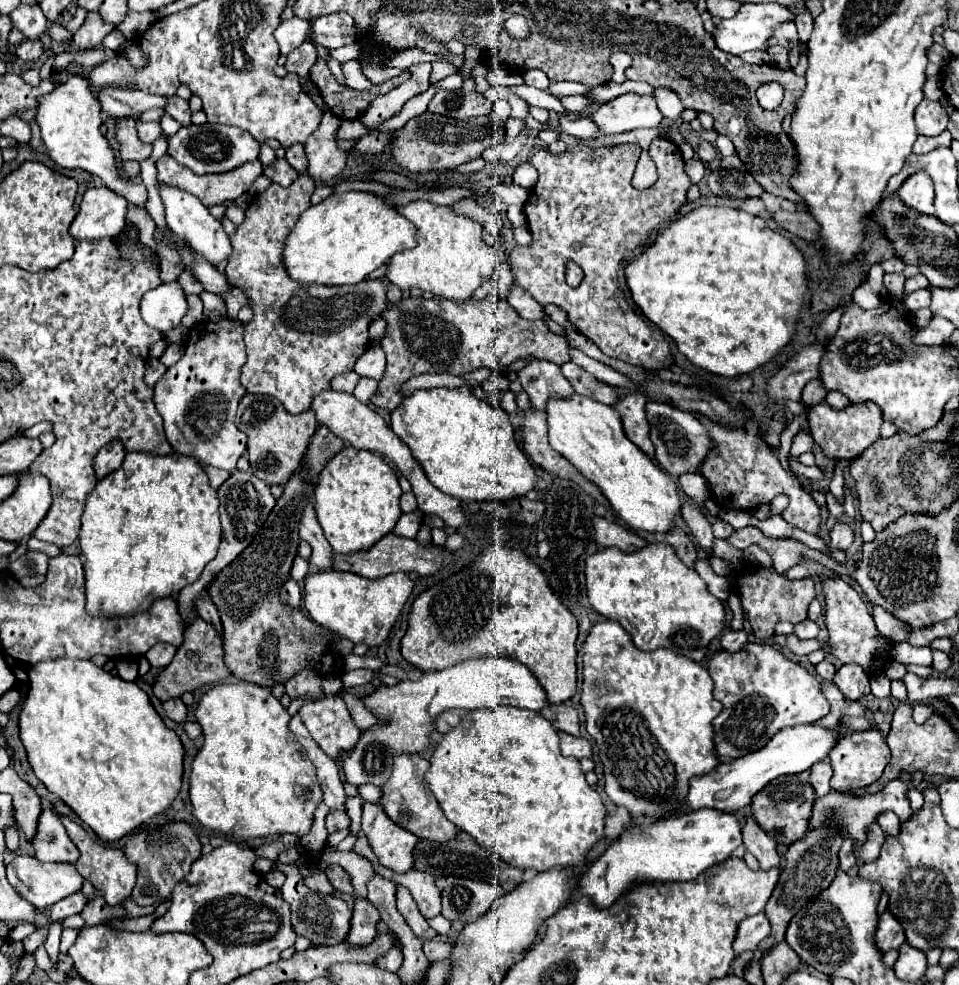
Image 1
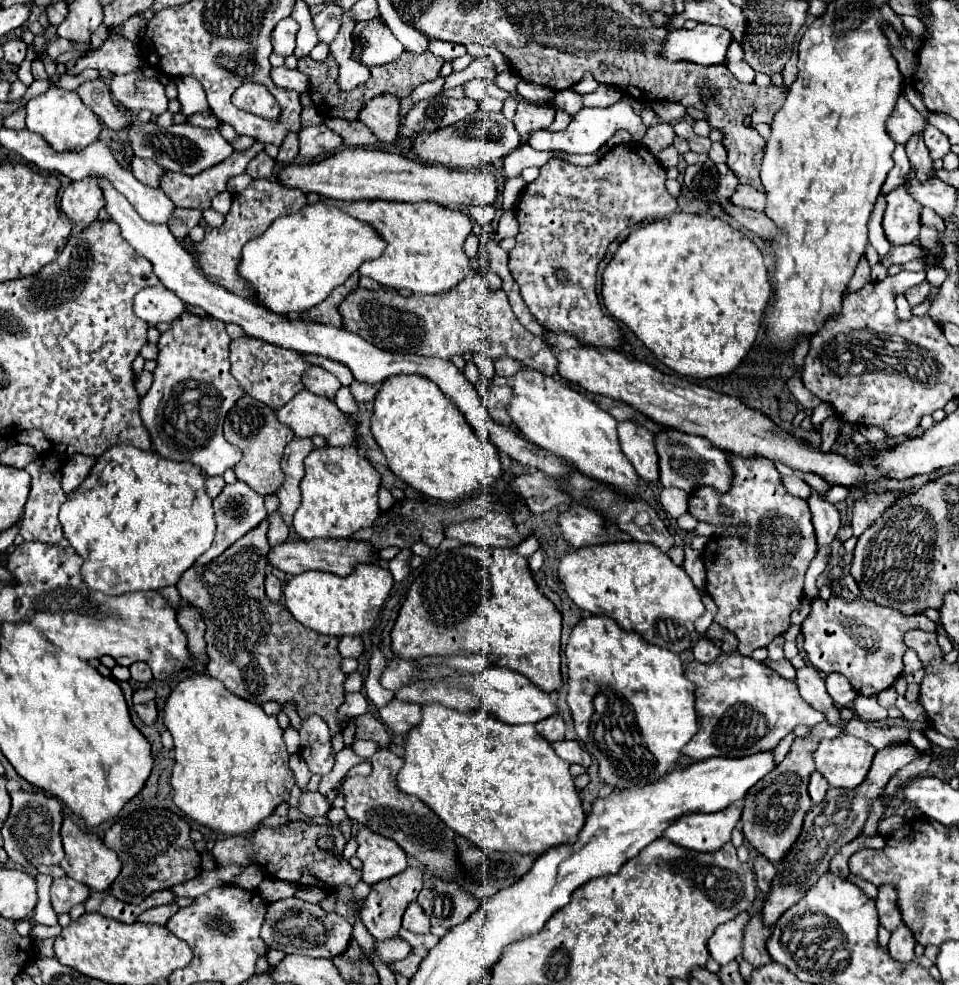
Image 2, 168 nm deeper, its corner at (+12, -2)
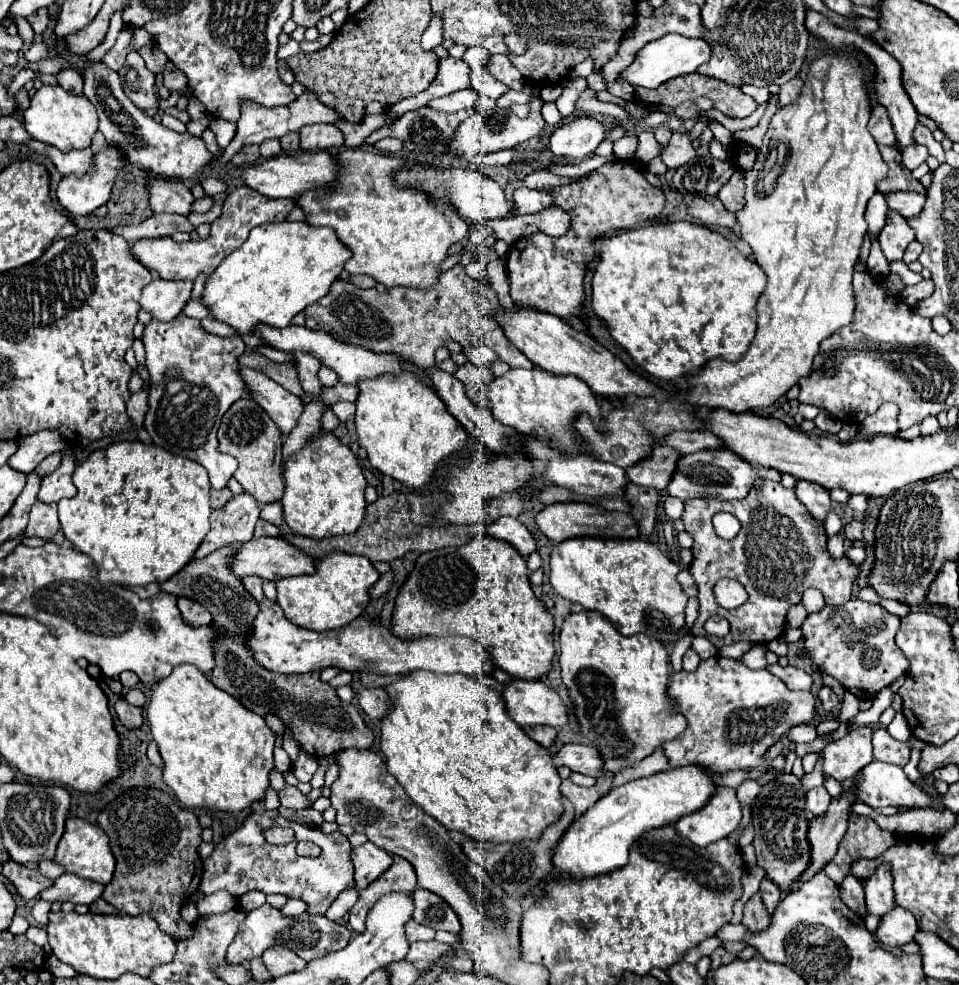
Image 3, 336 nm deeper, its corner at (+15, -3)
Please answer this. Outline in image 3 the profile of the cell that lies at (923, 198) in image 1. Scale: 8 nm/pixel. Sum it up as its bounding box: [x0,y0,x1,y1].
[879,209,915,261]

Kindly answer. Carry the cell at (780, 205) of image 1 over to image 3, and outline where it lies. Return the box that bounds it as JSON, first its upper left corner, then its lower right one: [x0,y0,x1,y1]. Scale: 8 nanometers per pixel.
[717,171,745,211]

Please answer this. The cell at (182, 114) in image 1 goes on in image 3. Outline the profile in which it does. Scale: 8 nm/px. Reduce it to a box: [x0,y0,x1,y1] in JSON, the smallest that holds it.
[119,53,159,111]

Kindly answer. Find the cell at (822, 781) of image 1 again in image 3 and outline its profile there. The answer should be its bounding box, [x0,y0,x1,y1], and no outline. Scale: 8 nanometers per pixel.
[807,785,831,815]

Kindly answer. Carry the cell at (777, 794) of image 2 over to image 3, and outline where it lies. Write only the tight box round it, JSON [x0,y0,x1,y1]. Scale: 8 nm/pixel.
[751,773,809,891]

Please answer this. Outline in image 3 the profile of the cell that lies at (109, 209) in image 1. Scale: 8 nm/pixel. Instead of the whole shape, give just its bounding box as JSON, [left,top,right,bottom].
[57,147,123,215]

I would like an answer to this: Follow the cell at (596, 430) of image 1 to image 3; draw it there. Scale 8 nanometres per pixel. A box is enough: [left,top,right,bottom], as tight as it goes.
[487,367,603,449]

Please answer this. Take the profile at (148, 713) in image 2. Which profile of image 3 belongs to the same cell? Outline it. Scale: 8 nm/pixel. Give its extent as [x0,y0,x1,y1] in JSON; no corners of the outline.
[115,699,143,729]

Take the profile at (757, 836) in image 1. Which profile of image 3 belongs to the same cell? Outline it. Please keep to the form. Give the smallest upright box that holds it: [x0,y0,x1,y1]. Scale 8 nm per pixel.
[759,877,781,913]

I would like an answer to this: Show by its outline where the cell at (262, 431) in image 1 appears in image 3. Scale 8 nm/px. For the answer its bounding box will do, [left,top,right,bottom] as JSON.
[219,397,285,505]

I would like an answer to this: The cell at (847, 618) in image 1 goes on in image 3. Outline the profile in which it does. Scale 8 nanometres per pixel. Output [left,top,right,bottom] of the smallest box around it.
[801,597,909,697]

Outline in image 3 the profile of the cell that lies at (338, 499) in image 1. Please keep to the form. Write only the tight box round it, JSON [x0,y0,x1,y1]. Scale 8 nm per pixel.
[283,433,367,539]

